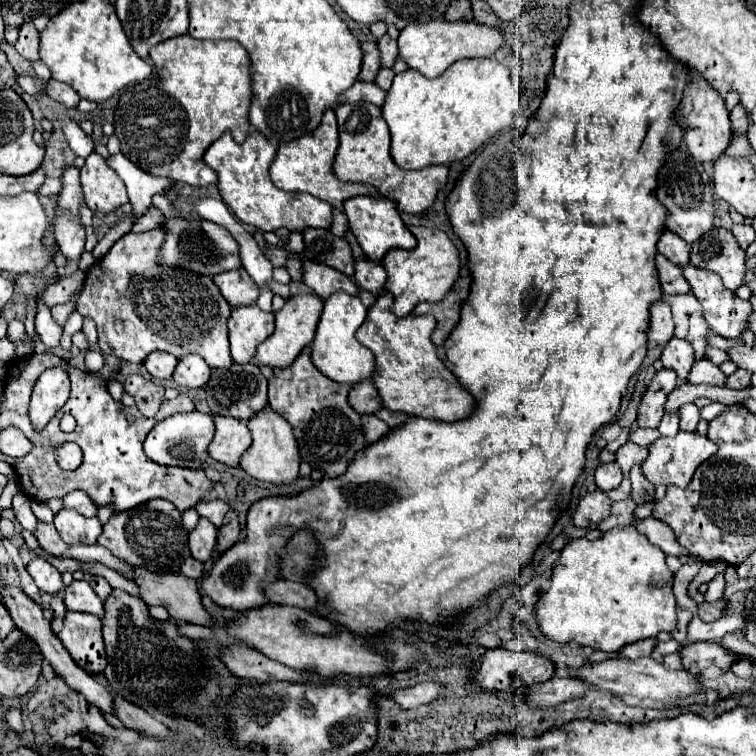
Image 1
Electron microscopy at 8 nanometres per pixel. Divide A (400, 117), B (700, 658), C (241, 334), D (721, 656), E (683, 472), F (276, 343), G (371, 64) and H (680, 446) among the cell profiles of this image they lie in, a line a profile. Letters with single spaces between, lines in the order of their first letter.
A
B D
C
E H
F
G

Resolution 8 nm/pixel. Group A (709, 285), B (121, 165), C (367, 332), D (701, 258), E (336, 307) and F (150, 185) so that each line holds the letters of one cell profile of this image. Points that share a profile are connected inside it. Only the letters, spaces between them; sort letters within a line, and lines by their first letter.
A
B F
C
D
E

